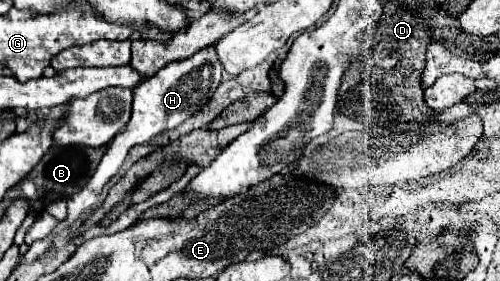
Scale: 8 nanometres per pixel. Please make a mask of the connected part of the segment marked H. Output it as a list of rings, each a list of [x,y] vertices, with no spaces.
[[[207,47],[205,51],[197,51],[197,55],[193,55],[189,59],[169,63],[157,75],[153,75],[149,79],[143,79],[137,87],[133,87],[133,111],[131,111],[127,127],[119,135],[115,135],[115,139],[105,147],[105,153],[103,153],[95,173],[85,183],[85,187],[81,191],[73,193],[73,197],[67,199],[67,219],[59,221],[59,225],[45,239],[35,241],[29,247],[29,251],[25,255],[21,255],[19,263],[33,263],[33,261],[37,261],[43,253],[49,251],[49,247],[53,245],[53,239],[57,237],[57,233],[61,233],[63,229],[73,227],[73,223],[85,211],[97,209],[97,199],[99,199],[99,193],[101,193],[103,185],[119,171],[119,167],[123,165],[129,149],[133,145],[137,145],[137,143],[145,143],[145,141],[153,139],[159,133],[175,129],[185,119],[189,119],[193,113],[197,113],[203,105],[207,105],[211,101],[217,85],[221,83],[221,73],[223,73],[223,67],[221,67],[221,63],[217,63],[217,57],[213,55],[213,47]]]

